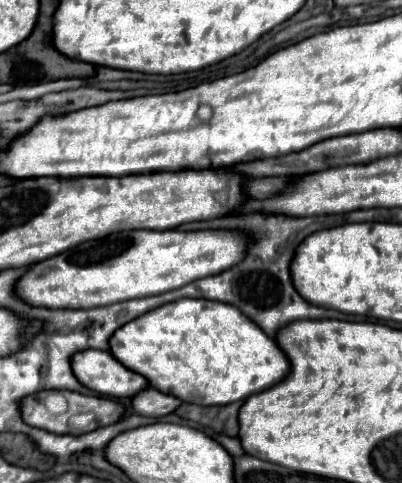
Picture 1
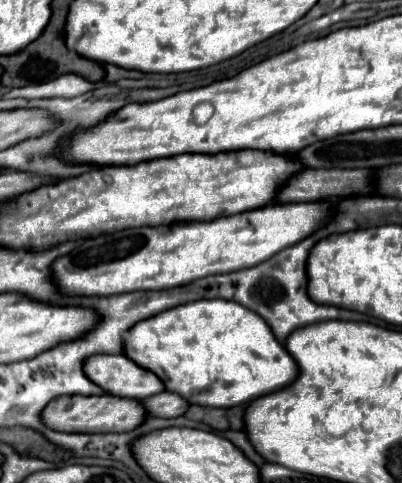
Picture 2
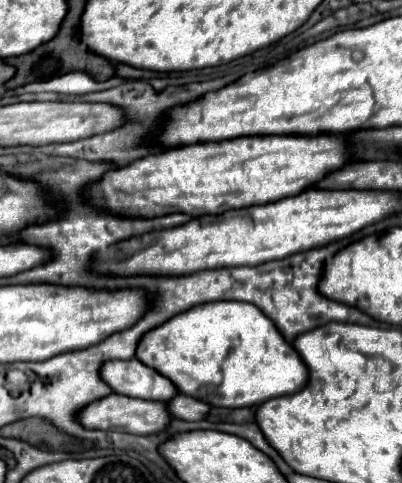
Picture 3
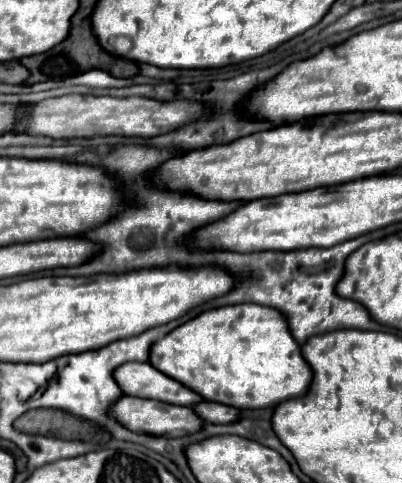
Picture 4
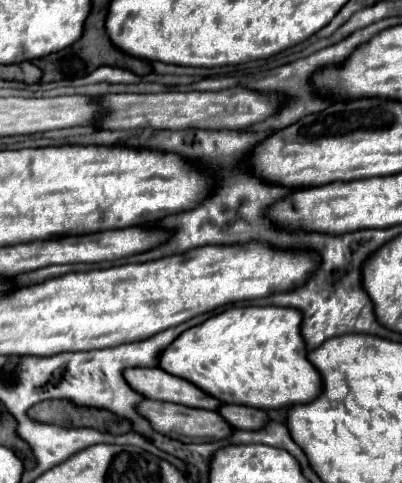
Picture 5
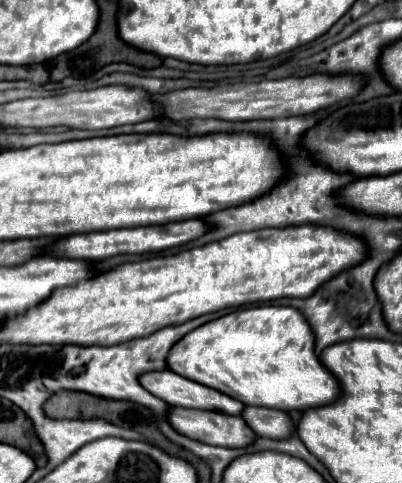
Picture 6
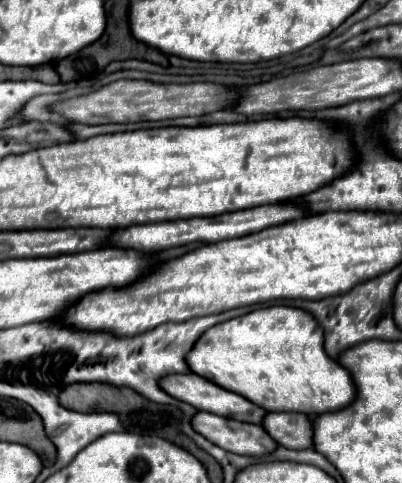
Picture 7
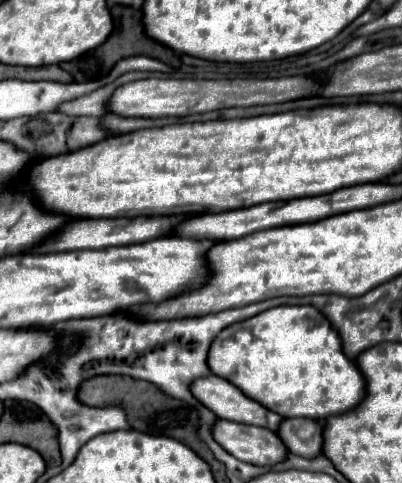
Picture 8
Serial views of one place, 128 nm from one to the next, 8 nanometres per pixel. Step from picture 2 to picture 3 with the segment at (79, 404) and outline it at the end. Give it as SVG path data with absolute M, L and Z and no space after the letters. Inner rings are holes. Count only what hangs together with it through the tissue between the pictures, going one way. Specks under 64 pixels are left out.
M108 394L100 400L90 402L86 408L78 412L78 422L90 430L116 430L116 432L130 432L130 434L154 434L168 426L170 416L164 402L150 402L120 394Z

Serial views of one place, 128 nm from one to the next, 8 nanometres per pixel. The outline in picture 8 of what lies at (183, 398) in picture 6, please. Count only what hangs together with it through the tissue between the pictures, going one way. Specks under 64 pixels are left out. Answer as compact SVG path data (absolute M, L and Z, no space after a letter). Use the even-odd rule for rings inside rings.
M204 376L190 384L192 396L200 400L208 410L212 410L218 418L240 422L240 424L252 424L262 426L272 432L278 430L280 416L276 412L270 412L256 400L244 396L236 386L230 382L218 378L218 376Z

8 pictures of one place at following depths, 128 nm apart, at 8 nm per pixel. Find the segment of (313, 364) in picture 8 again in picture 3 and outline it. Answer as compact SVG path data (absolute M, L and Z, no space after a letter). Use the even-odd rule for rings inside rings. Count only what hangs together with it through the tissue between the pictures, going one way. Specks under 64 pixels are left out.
M206 302L200 306L192 306L182 314L176 314L166 324L148 330L136 350L136 358L142 364L148 364L168 380L186 396L196 400L204 400L210 406L224 408L242 408L242 406L258 406L270 398L278 398L284 394L298 392L308 380L308 368L304 366L298 352L280 336L272 320L260 312L254 304L244 302Z

